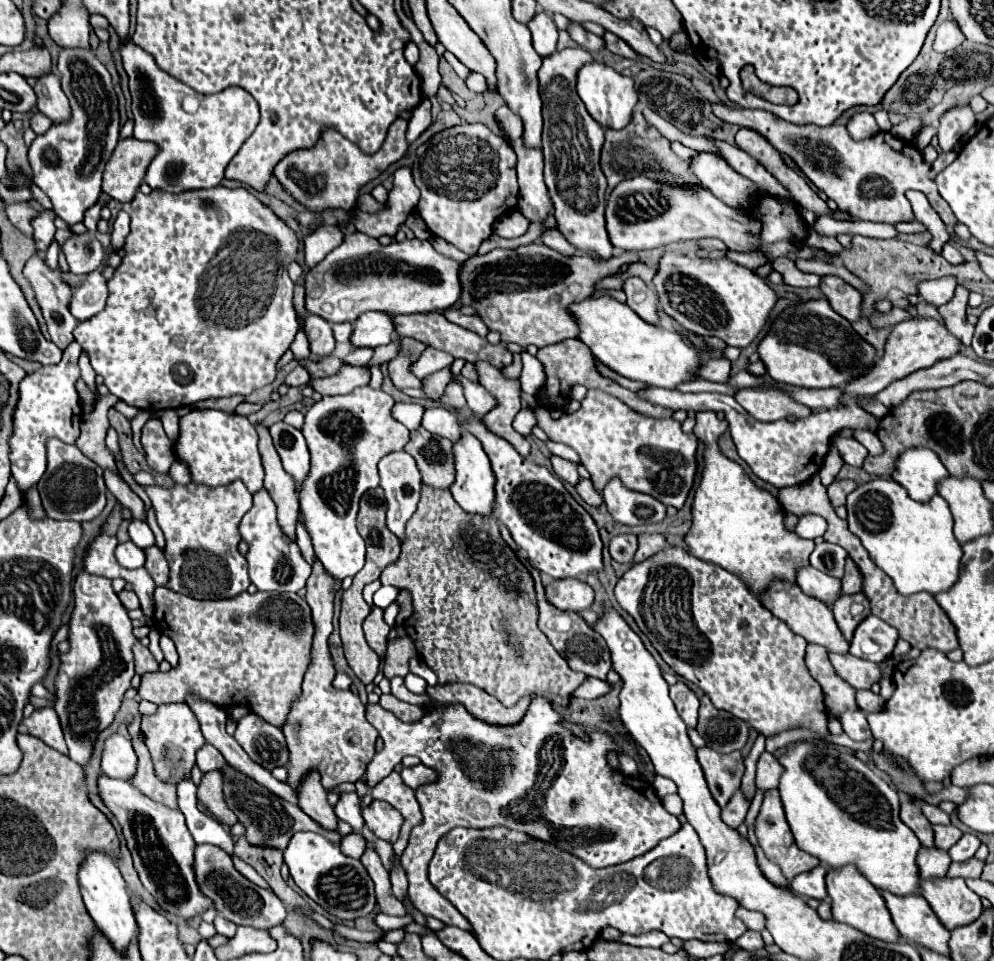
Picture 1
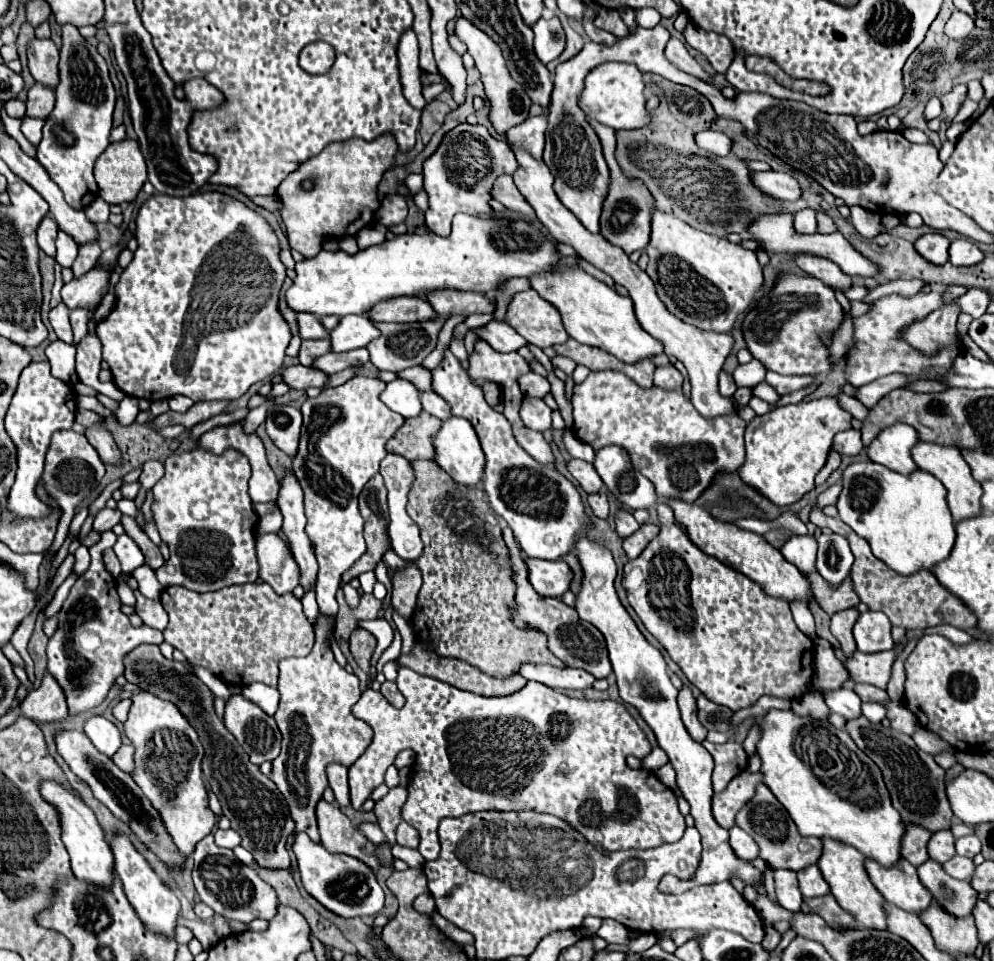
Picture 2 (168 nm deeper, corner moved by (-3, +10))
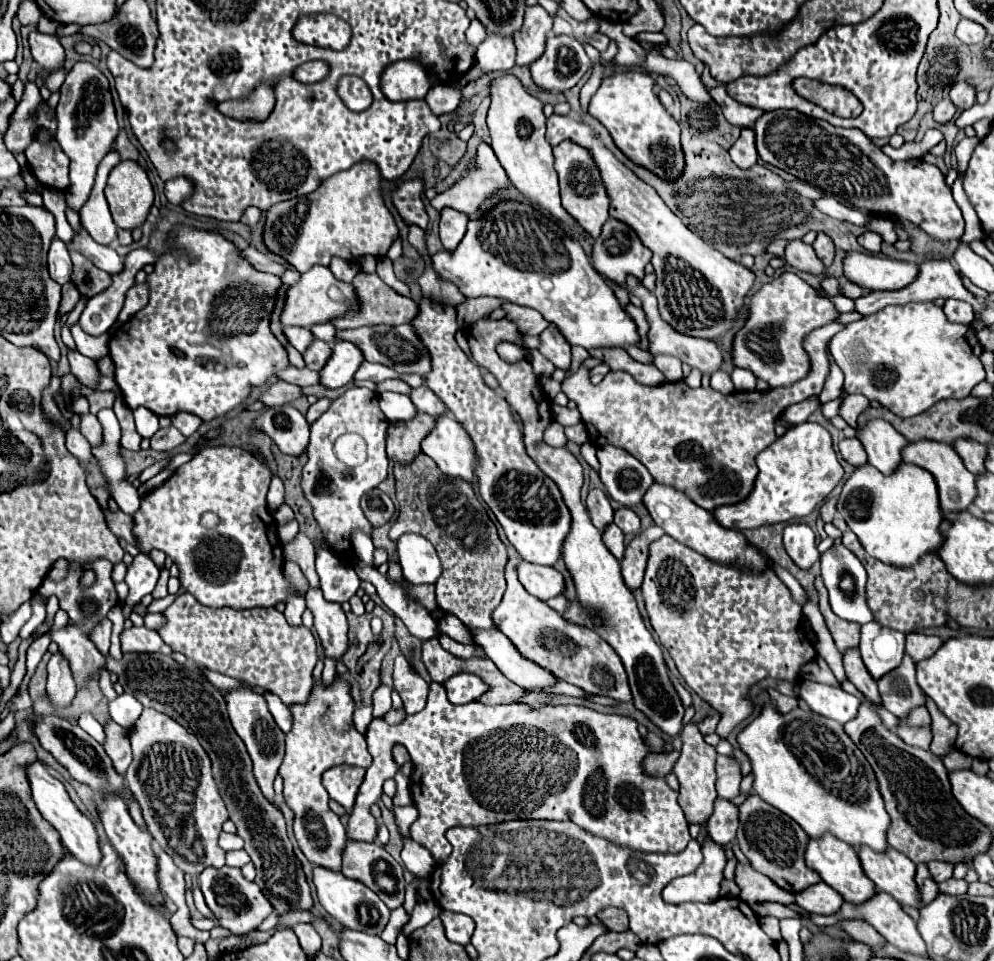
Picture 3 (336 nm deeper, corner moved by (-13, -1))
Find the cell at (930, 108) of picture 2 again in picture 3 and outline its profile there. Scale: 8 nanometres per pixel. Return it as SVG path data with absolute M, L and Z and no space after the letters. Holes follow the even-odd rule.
M943 98L943 100L939 100L937 106L933 108L933 120L935 120L937 124L947 124L947 122L953 120L955 112L957 112L957 106L955 106L949 98Z

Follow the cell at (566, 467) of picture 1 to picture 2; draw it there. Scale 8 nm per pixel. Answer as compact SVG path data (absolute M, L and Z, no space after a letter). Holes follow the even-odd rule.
M571 459L567 463L567 469L579 481L579 485L583 487L585 493L595 493L603 487L603 481L597 475L593 463L587 463L587 461L581 461L581 459Z

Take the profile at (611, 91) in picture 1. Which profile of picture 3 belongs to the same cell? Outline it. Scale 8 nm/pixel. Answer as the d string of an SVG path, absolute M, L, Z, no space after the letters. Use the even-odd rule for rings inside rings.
M619 72L619 74L607 76L607 78L603 78L597 92L591 96L589 114L595 116L609 130L609 134L611 134L613 142L617 144L617 148L631 162L641 164L643 168L657 174L665 182L675 182L677 176L681 174L681 170L685 168L685 156L683 156L683 148L681 148L681 140L679 140L681 130L679 130L677 120L671 114L667 114L667 110L659 102L657 94L653 92L653 86L655 86L653 78L649 74L645 74L645 72Z

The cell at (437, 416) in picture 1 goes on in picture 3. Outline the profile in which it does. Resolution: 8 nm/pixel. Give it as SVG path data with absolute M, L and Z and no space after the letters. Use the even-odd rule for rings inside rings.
M427 386L413 388L411 394L409 394L409 398L411 398L411 402L415 404L415 408L417 408L419 412L425 412L425 414L429 414L429 416L433 416L433 418L445 414L445 410L447 410L445 404L441 404L441 400L439 400Z

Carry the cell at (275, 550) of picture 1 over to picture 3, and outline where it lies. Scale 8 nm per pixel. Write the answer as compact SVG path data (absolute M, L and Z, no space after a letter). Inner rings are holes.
M291 596L289 598L289 602L287 602L287 606L285 606L285 618L287 618L287 622L291 624L291 626L301 626L301 614L305 612L305 598L301 598L301 596Z

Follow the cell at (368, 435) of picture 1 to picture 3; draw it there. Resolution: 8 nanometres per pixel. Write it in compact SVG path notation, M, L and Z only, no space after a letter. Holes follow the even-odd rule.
M353 386L345 390L345 394L341 394L337 400L333 400L333 404L311 426L311 440L307 446L309 462L303 468L303 492L313 506L315 520L319 522L319 528L325 534L325 538L331 542L331 548L349 564L353 564L355 560L351 548L351 534L357 528L361 528L367 534L371 534L373 530L369 520L363 516L359 500L363 494L367 494L387 478L387 468L389 468L389 460L385 454L387 424L389 422L385 414L379 410L377 394L369 388ZM345 432L355 432L367 442L367 460L361 466L349 468L333 454L335 440Z

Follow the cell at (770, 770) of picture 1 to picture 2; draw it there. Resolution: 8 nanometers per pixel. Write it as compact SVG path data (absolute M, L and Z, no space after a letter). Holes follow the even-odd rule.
M743 771L727 785L727 789L723 793L715 793L713 795L715 821L721 827L731 829L735 825L735 815L747 801L751 801L755 797L755 789L759 783L763 783L763 773Z

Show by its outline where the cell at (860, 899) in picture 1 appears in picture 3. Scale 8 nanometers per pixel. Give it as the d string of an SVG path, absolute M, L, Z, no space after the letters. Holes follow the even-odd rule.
M823 834L821 838L809 838L807 850L805 850L805 862L809 868L813 868L821 880L825 884L829 884L833 890L837 890L843 900L853 902L853 904L861 904L863 900L869 900L869 896L873 896L875 892L875 884L865 876L859 860L857 860L857 852L853 846L845 844L843 840L837 840L833 834Z

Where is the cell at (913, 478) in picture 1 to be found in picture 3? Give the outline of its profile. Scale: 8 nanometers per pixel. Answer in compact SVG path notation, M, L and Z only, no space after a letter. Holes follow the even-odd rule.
M869 420L857 438L867 452L867 462L883 474L891 474L901 464L901 448L907 440L885 420Z

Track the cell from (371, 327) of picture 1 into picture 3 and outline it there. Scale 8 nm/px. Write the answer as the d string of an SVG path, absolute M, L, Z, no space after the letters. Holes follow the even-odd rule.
M335 342L335 352L319 372L319 384L325 388L341 388L353 380L359 364L363 362L361 350L349 342Z

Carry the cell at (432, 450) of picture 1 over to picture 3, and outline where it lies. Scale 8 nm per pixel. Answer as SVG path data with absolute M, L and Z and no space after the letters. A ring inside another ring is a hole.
M425 412L405 422L391 422L387 432L387 456L393 462L409 464L413 456L421 452L421 440L429 428L433 428L433 418Z

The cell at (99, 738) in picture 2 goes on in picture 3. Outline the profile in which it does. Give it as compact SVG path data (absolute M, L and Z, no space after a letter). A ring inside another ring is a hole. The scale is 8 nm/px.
M83 712L81 716L79 716L79 726L89 734L89 736L93 736L97 742L105 742L105 732L103 732L103 726L91 716L91 712Z

